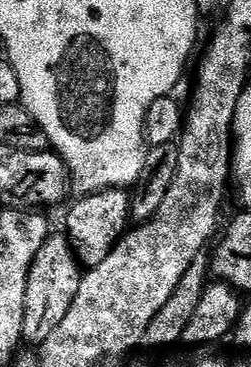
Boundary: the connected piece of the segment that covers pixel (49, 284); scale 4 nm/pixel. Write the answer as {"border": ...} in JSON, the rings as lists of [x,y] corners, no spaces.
{"border":[[[54,232],[49,238],[44,240],[40,252],[36,252],[36,260],[30,269],[28,276],[28,292],[26,293],[26,303],[24,304],[24,328],[22,329],[23,343],[41,344],[56,332],[56,327],[64,316],[68,316],[68,308],[72,308],[72,300],[76,300],[76,292],[82,283],[83,267],[80,265],[78,257],[74,255],[74,249],[70,247],[70,239],[65,233]]]}

